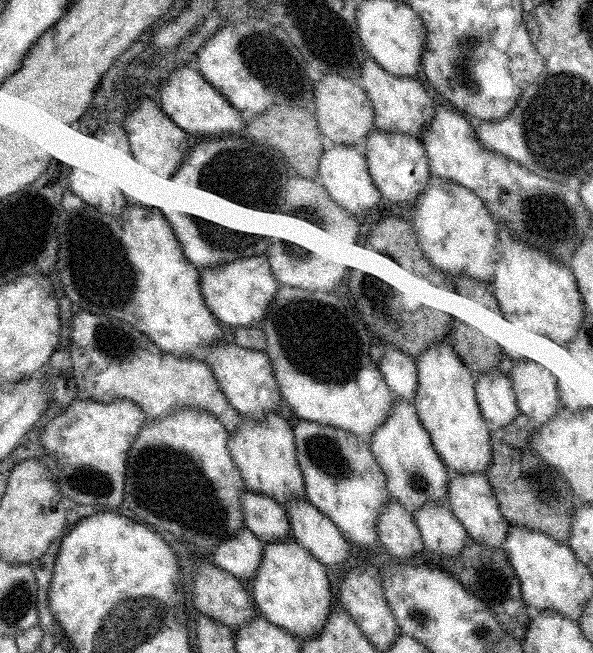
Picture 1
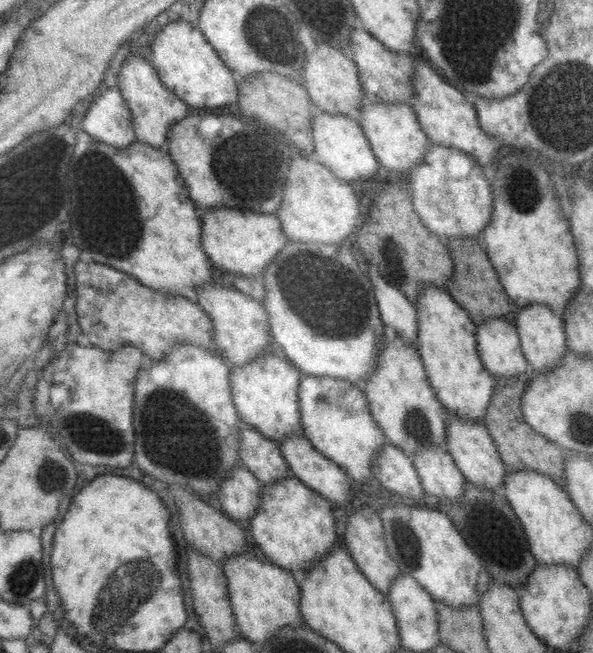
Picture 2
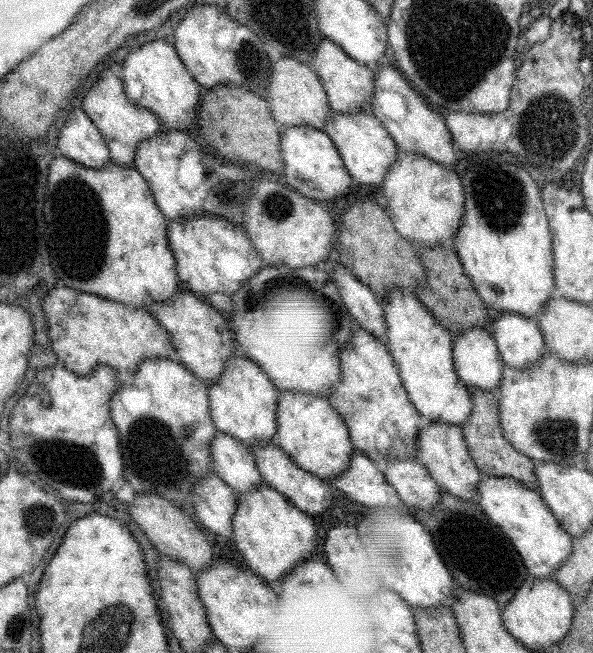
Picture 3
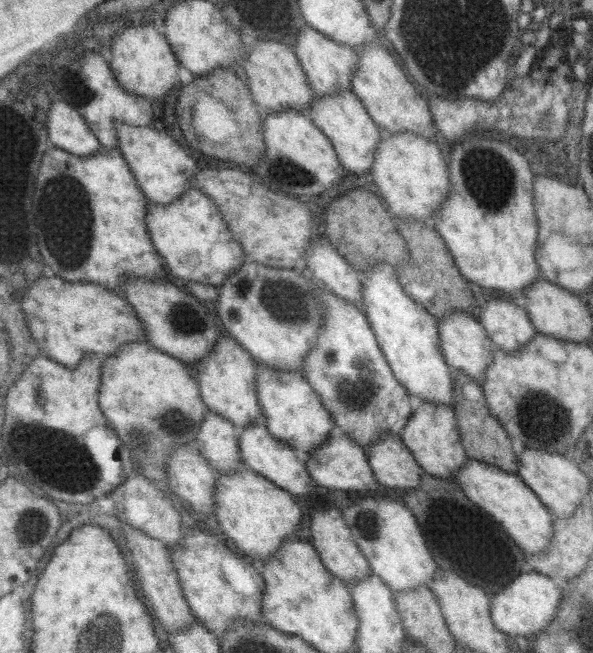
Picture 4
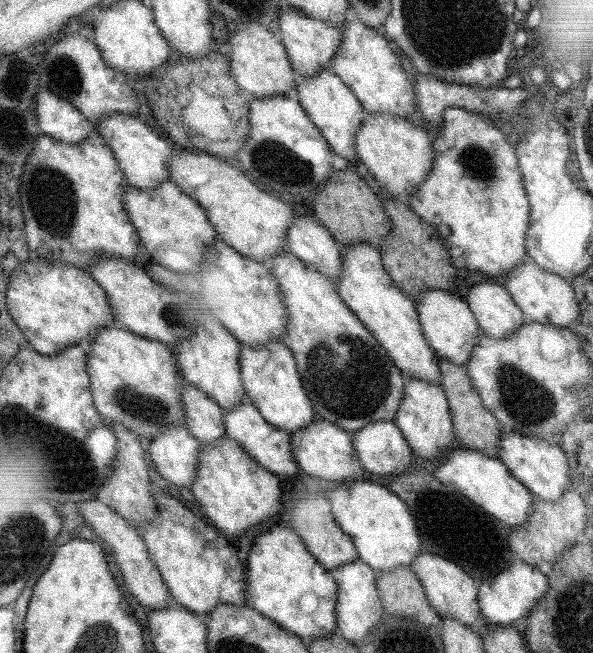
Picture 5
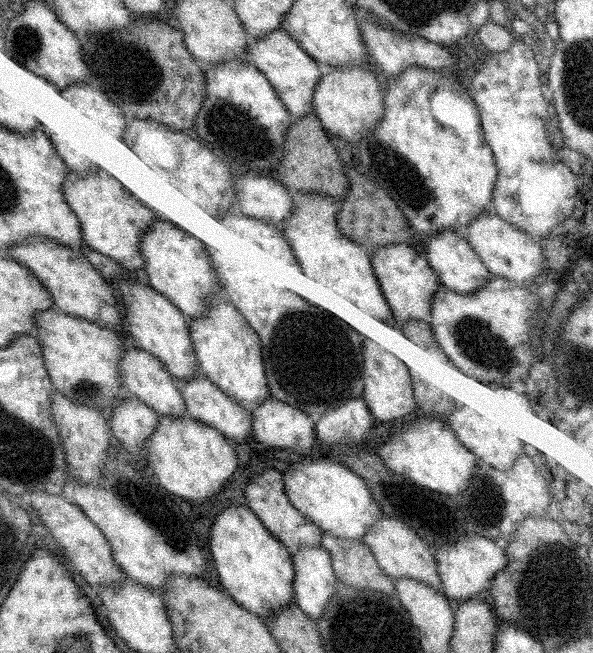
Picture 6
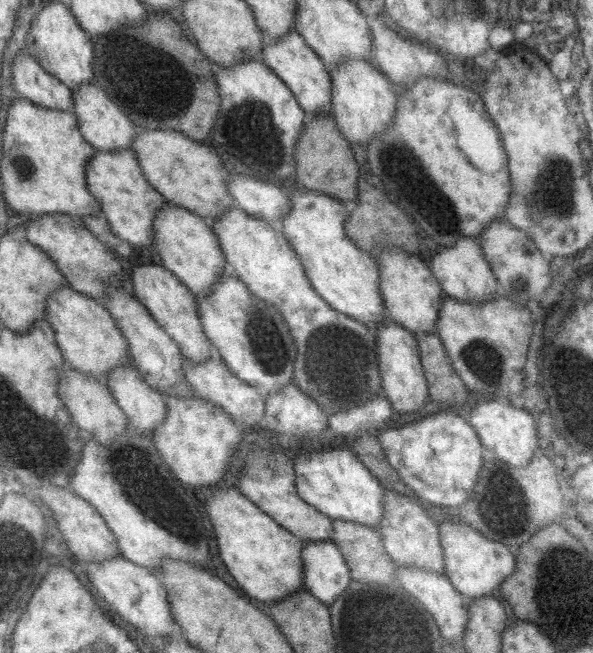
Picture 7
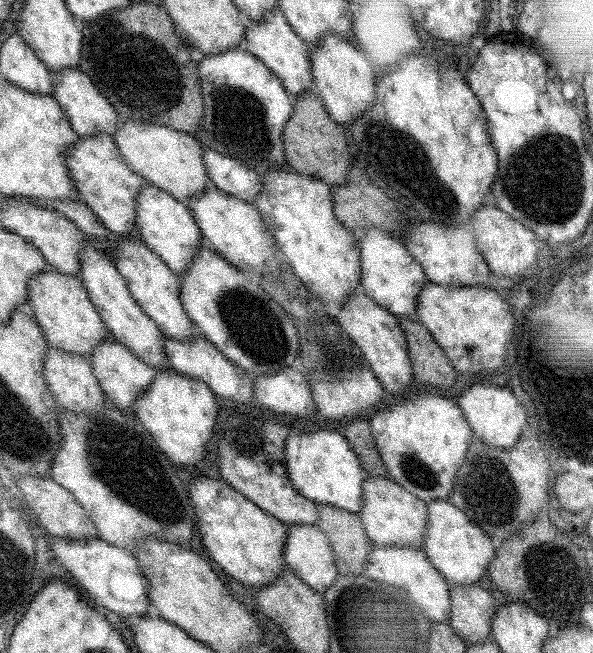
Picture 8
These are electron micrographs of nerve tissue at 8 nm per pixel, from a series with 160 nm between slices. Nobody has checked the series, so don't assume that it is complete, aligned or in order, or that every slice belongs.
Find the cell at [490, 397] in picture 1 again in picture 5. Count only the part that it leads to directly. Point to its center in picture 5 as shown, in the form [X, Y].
[450, 328]

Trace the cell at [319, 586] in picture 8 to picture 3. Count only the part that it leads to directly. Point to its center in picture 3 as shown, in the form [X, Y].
[397, 649]

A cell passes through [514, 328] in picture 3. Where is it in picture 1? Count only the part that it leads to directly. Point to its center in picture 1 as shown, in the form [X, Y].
[536, 391]

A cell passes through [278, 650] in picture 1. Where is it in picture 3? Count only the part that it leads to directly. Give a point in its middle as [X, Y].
[244, 609]

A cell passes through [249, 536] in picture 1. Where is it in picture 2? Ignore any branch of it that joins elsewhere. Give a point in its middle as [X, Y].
[241, 497]

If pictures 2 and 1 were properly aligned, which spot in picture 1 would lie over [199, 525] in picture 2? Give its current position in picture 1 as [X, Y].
[186, 566]

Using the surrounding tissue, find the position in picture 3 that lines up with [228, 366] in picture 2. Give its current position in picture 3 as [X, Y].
[217, 397]

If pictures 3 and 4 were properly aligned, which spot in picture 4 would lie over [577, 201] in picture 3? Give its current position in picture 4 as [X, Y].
[577, 201]

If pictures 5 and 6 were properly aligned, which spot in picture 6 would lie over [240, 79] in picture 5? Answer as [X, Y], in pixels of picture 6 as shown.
[209, 62]

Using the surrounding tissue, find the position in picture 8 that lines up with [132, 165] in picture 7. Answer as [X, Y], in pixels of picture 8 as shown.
[132, 165]

